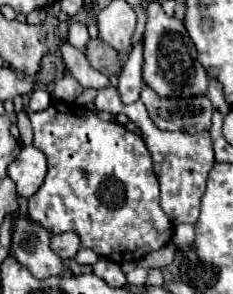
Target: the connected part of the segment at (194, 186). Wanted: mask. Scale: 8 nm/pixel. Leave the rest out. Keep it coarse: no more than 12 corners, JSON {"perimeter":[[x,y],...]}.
{"perimeter":[[115,85],[95,105],[139,127],[153,159],[161,209],[195,225],[215,165],[209,131],[161,131],[141,101]]}

